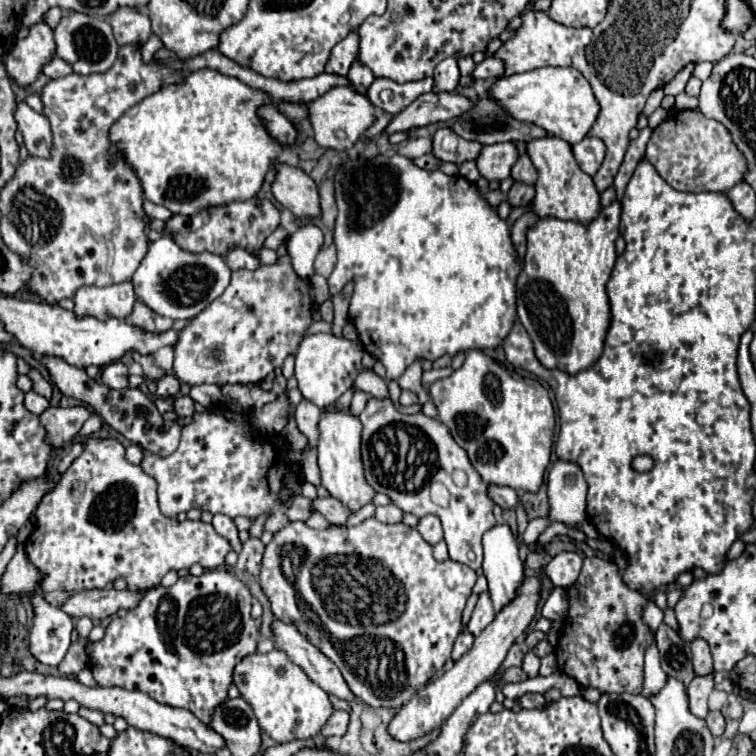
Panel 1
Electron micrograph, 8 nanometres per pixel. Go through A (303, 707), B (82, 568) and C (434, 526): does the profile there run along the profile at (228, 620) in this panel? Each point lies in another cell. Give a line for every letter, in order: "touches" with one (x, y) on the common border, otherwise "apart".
A: touches (238, 662)
B: touches (214, 568)
C: apart

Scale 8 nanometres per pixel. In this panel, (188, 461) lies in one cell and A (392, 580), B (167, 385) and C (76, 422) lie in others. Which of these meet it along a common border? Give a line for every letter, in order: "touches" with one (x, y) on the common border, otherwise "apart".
A: touches (282, 528)
B: apart
C: apart

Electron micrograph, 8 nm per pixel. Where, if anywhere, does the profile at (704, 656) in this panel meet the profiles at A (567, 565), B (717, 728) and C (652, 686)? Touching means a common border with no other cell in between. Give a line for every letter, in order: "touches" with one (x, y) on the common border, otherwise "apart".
A: apart
B: apart
C: apart

